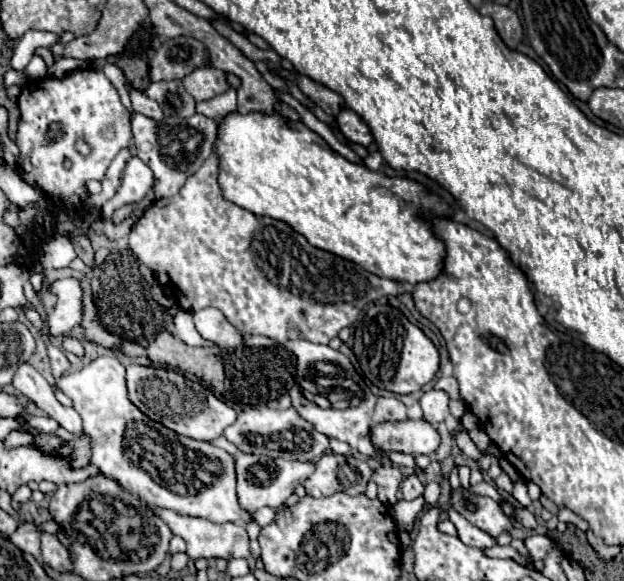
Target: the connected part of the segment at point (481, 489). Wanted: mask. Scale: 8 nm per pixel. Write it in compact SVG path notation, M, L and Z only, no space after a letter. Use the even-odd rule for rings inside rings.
M486 481L477 484L477 486L469 486L469 488L463 488L463 486L461 486L461 490L463 490L463 492L471 492L471 494L486 495L493 498L496 502L499 502L500 506L503 505L504 497L492 484Z

